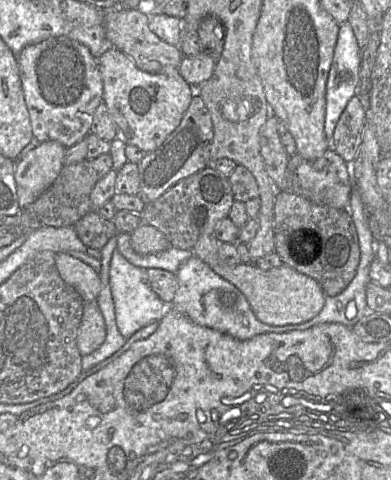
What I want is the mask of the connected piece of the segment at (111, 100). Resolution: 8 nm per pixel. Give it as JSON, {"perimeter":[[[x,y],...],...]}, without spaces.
{"perimeter":[[[114,46],[97,58],[97,61],[103,82],[103,101],[119,129],[120,137],[123,138],[126,144],[136,145],[145,153],[154,151],[179,125],[196,88],[183,79],[178,68],[167,67],[161,70],[160,73],[143,71],[125,53]]]}

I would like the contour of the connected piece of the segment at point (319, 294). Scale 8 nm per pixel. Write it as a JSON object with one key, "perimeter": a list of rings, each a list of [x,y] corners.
{"perimeter":[[[203,234],[192,248],[193,254],[217,275],[239,289],[260,322],[271,326],[300,324],[311,320],[322,310],[326,296],[313,278],[284,264],[267,271],[259,269],[251,262],[227,265],[218,256],[219,243],[214,234]]]}

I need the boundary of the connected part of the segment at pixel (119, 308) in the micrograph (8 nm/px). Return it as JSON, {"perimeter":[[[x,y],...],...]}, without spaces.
{"perimeter":[[[117,248],[113,251],[110,261],[109,282],[116,324],[125,339],[150,323],[159,322],[163,317],[168,305],[164,304],[149,286],[145,269],[132,265]]]}

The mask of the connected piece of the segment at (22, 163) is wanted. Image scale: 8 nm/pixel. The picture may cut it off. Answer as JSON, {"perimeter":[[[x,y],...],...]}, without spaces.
{"perimeter":[[[58,141],[39,143],[15,161],[14,179],[20,209],[31,204],[54,182],[64,166],[66,147]]]}

